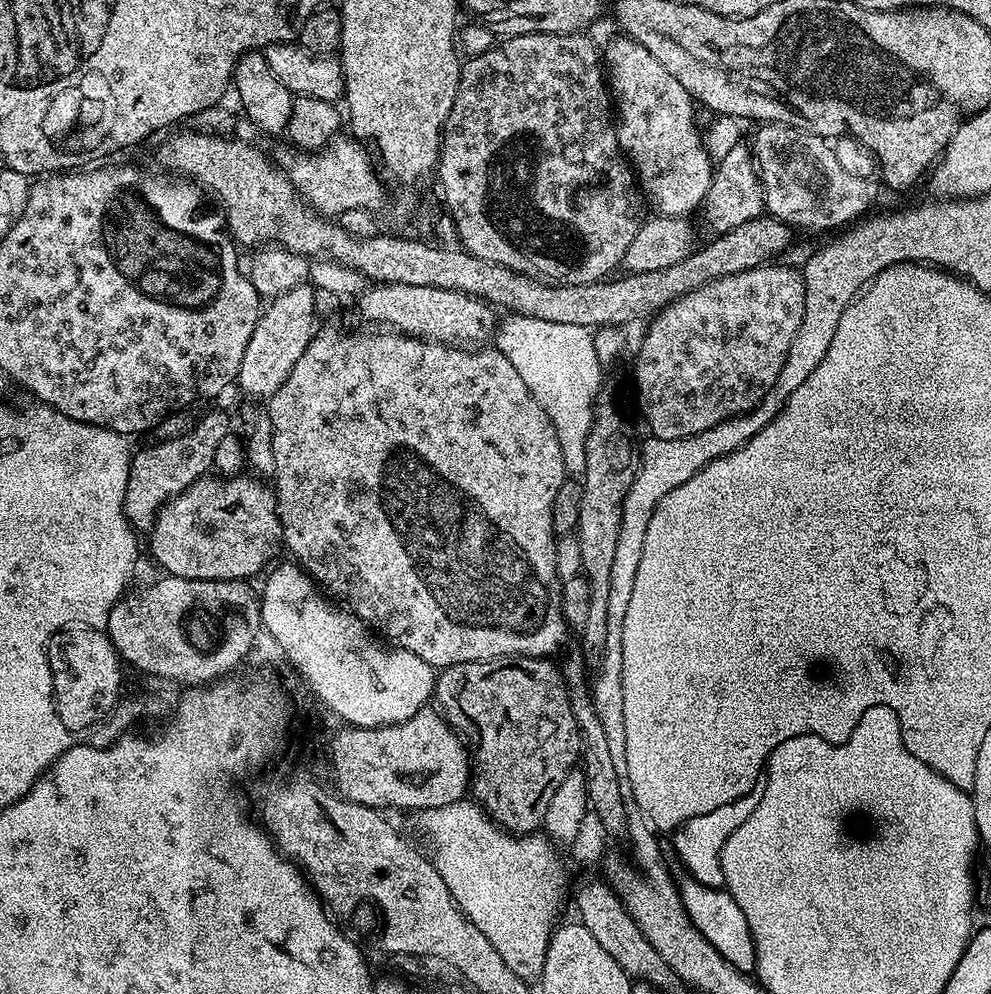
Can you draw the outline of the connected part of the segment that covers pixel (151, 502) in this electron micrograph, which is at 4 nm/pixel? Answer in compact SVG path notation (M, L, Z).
M208 412L181 436L152 442L149 448L141 452L133 451L124 499L124 517L133 529L151 529L153 520L169 500L213 471L214 452L229 432L228 420L222 413Z

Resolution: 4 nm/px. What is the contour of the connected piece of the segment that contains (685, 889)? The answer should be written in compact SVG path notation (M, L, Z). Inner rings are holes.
M685 878L679 881L680 901L686 910L686 914L700 934L734 966L734 970L745 974L755 973L756 951L754 950L754 938L750 934L750 926L746 924L746 914L738 907L738 902L723 887L708 888L702 882Z

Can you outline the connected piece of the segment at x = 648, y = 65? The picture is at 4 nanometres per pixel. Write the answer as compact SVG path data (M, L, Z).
M623 34L617 35L615 39L609 41L607 45L602 48L602 68L606 73L606 83L610 89L611 99L614 101L614 112L618 117L616 124L616 137L620 143L620 149L624 151L624 155L628 157L643 195L647 197L657 213L662 216L688 216L692 214L695 208L699 209L701 205L708 199L708 191L712 185L712 174L714 171L714 163L711 157L708 156L707 150L704 148L704 139L701 129L696 129L696 116L692 113L694 109L694 101L686 90L682 90L682 86L678 83L678 78L674 78L674 74L668 73L666 66L661 66L655 60L654 54L650 54L650 50L646 50L646 46L642 46L638 41L630 39L630 37Z

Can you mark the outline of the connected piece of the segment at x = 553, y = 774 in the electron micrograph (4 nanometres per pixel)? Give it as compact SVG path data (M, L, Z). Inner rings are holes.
M542 656L475 660L441 668L436 677L435 703L448 727L470 745L471 795L499 827L513 834L532 834L543 825L554 792L581 759L580 731L574 722L564 674L552 663Z

